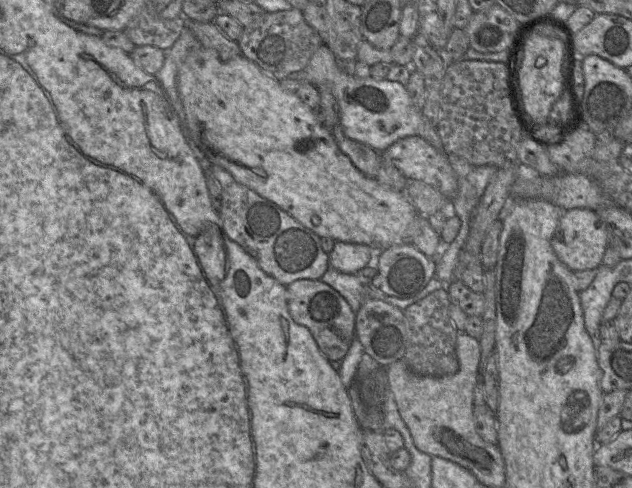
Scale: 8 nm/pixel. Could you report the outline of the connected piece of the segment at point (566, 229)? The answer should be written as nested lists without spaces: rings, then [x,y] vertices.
[[[587,208],[563,210],[551,239],[551,246],[558,259],[573,272],[597,269],[608,246],[606,224],[595,210]]]

